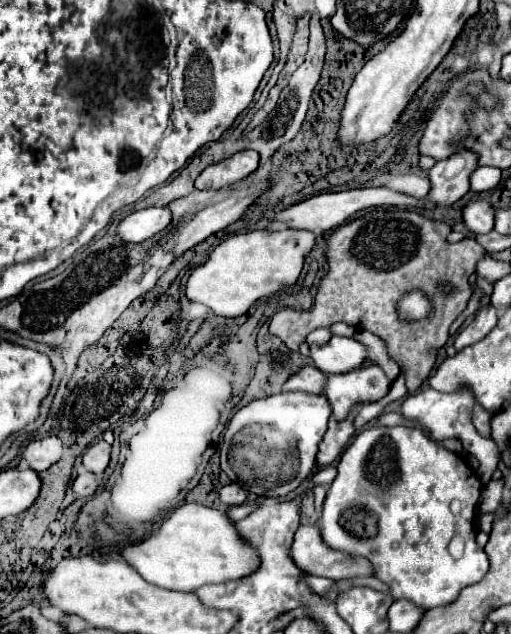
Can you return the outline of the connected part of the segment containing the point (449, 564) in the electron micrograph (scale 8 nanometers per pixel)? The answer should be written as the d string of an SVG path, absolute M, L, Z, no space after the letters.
M377 425L377 427L361 431L353 439L353 443L341 455L337 471L339 473L337 473L335 481L331 483L331 487L327 491L327 499L323 503L323 513L321 513L321 535L323 535L323 541L329 543L329 547L333 547L337 551L349 551L353 555L367 557L373 563L373 567L375 567L375 577L379 577L383 583L387 583L391 587L391 597L393 599L409 599L415 605L433 609L433 607L441 607L441 605L453 603L463 587L483 579L483 575L485 575L485 571L489 567L489 561L487 561L485 551L475 543L475 523L473 523L475 505L477 505L479 495L481 495L481 481L473 473L473 469L467 467L455 453L447 451L445 447L441 447L441 445L437 445L433 441L429 441L421 429L379 427Z

